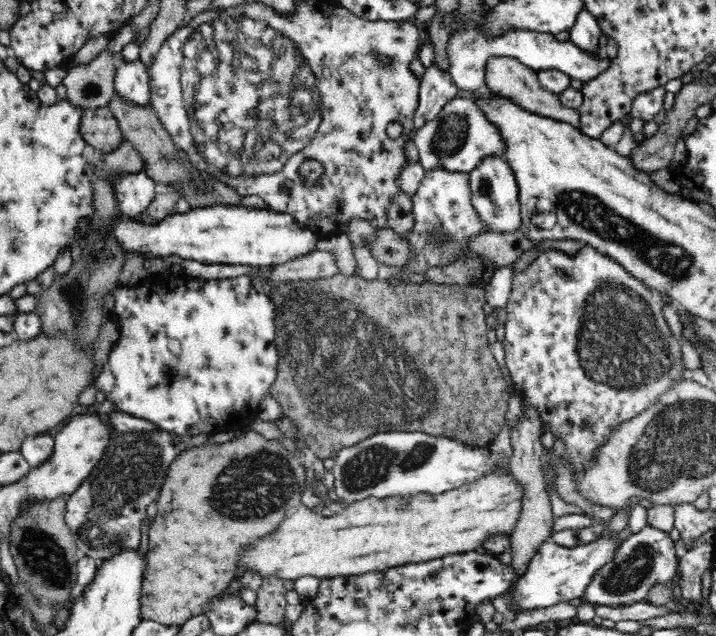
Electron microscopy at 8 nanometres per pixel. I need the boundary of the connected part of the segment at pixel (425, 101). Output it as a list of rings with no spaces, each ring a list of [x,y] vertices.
[[[434,63],[425,68],[414,111],[414,126],[420,129],[433,126],[438,113],[451,98],[456,96],[458,89],[448,71],[442,71]]]

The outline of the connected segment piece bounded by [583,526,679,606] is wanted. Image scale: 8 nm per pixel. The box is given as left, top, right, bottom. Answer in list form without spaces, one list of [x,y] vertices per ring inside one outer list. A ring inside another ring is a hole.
[[[646,527],[632,533],[622,544],[622,550],[616,554],[614,562],[606,564],[594,580],[588,584],[583,601],[593,605],[624,604],[624,602],[644,601],[656,583],[669,581],[675,573],[679,558],[674,551],[674,540],[670,532],[656,527]]]

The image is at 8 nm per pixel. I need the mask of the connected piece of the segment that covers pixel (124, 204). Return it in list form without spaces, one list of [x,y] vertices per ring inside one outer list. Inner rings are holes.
[[[130,174],[114,182],[117,190],[118,208],[123,218],[143,219],[144,212],[156,198],[158,185],[148,174]]]

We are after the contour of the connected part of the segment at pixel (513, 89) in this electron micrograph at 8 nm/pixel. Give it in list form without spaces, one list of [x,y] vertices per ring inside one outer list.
[[[500,55],[490,56],[485,64],[485,81],[490,94],[509,100],[526,112],[536,114],[538,117],[552,118],[557,122],[568,122],[579,128],[579,111],[564,106],[558,99],[558,95],[548,92],[540,84],[536,70],[522,64],[518,58]]]

